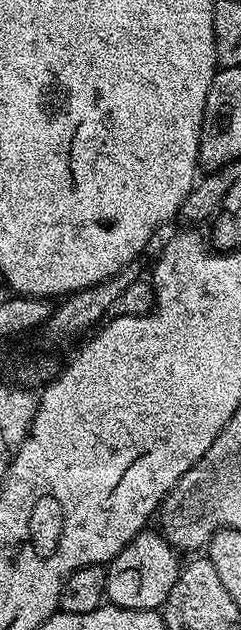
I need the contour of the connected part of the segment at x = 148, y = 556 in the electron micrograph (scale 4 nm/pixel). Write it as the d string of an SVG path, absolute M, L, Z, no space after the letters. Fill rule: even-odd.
M146 528L137 534L108 563L105 575L105 596L112 605L128 610L156 610L160 611L165 605L171 588L175 588L175 580L181 573L182 563L177 562L178 555L175 553L165 535Z

